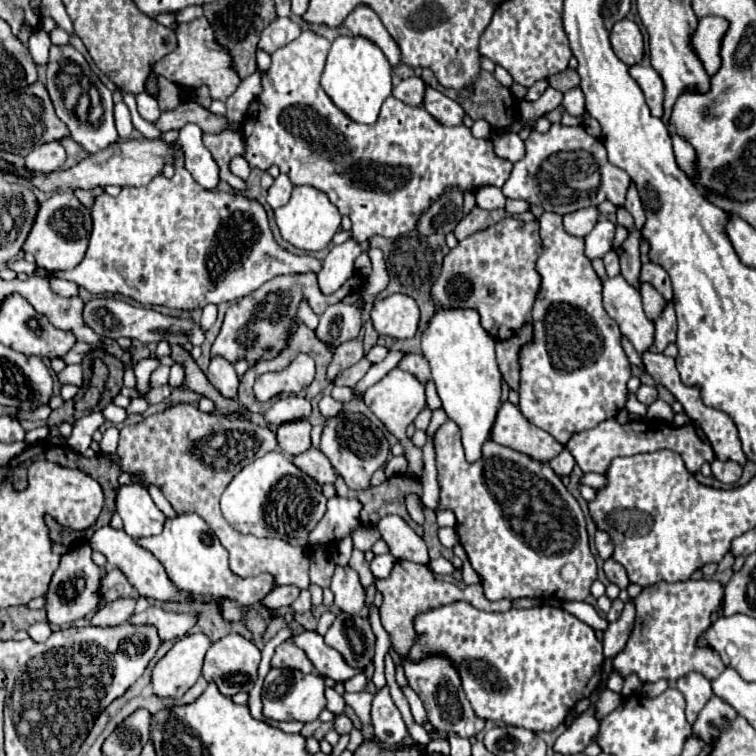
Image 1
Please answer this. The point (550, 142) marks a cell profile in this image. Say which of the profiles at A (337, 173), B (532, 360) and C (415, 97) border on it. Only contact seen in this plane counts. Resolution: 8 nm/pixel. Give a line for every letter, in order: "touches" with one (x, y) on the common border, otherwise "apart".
A: touches (508, 175)
B: touches (554, 212)
C: apart

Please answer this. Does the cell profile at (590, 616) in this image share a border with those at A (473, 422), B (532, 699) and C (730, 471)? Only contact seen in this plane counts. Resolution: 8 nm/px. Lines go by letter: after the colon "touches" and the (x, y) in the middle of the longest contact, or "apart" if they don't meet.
A: apart
B: touches (576, 616)
C: apart

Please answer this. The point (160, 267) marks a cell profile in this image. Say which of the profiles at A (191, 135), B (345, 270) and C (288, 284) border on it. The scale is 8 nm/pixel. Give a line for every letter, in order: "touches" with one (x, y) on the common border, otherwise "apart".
A: touches (195, 180)
B: touches (322, 265)
C: touches (273, 278)

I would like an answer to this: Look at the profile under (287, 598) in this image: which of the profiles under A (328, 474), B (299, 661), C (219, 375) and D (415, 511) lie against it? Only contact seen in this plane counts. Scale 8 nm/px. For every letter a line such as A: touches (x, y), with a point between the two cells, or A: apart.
A: apart
B: apart
C: apart
D: apart

